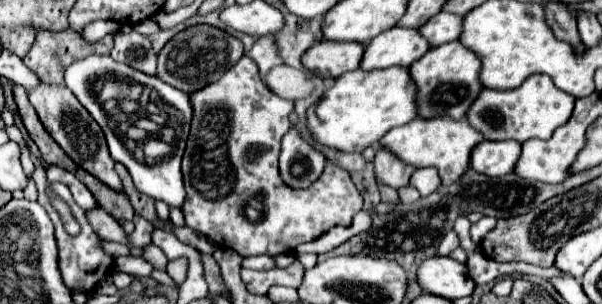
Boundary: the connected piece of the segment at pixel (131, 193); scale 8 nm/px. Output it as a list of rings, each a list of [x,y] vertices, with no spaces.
[[[116,163],[116,173],[118,173],[120,179],[122,179],[124,193],[130,197],[130,203],[132,203],[134,211],[140,213],[144,219],[148,219],[148,221],[152,221],[152,223],[158,223],[156,205],[154,205],[156,201],[150,199],[150,197],[146,197],[146,195],[142,195],[142,193],[134,187],[134,183],[132,183],[132,179],[130,179],[130,175],[128,175],[128,171],[126,171],[126,167],[122,167],[120,163]]]

